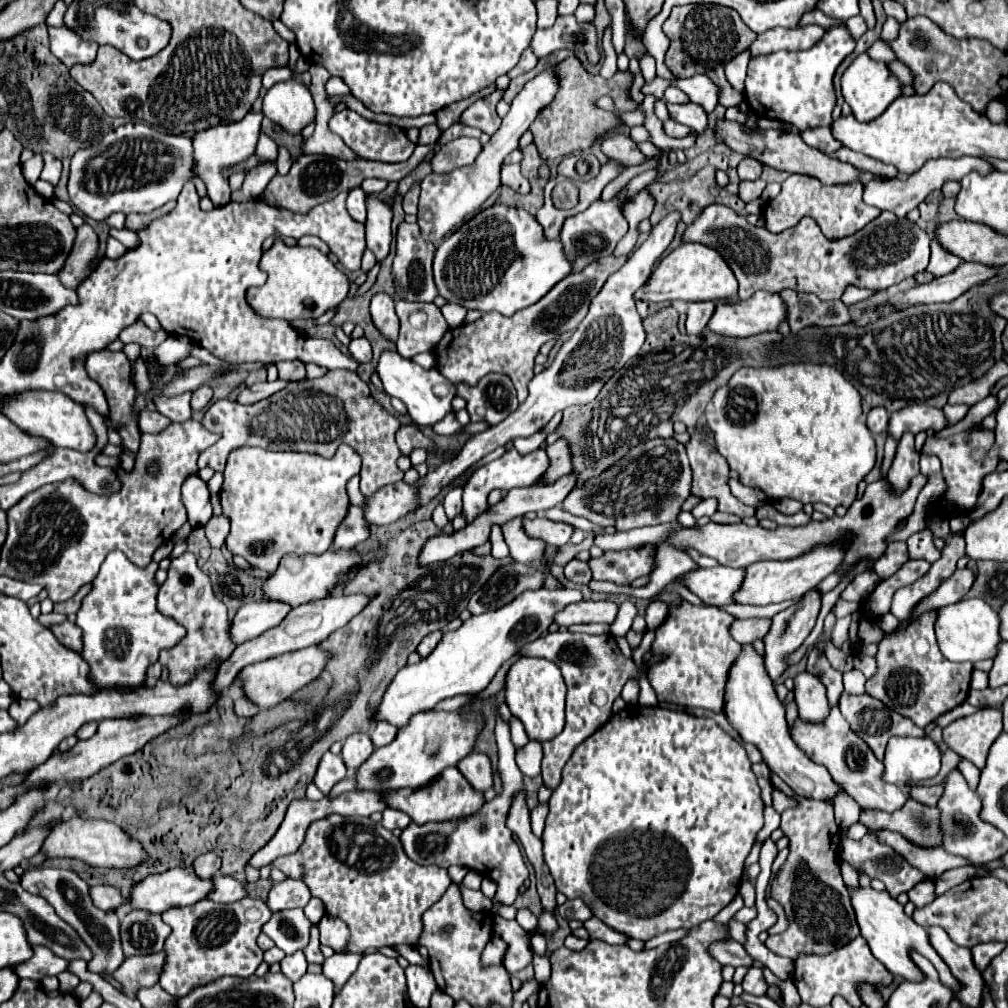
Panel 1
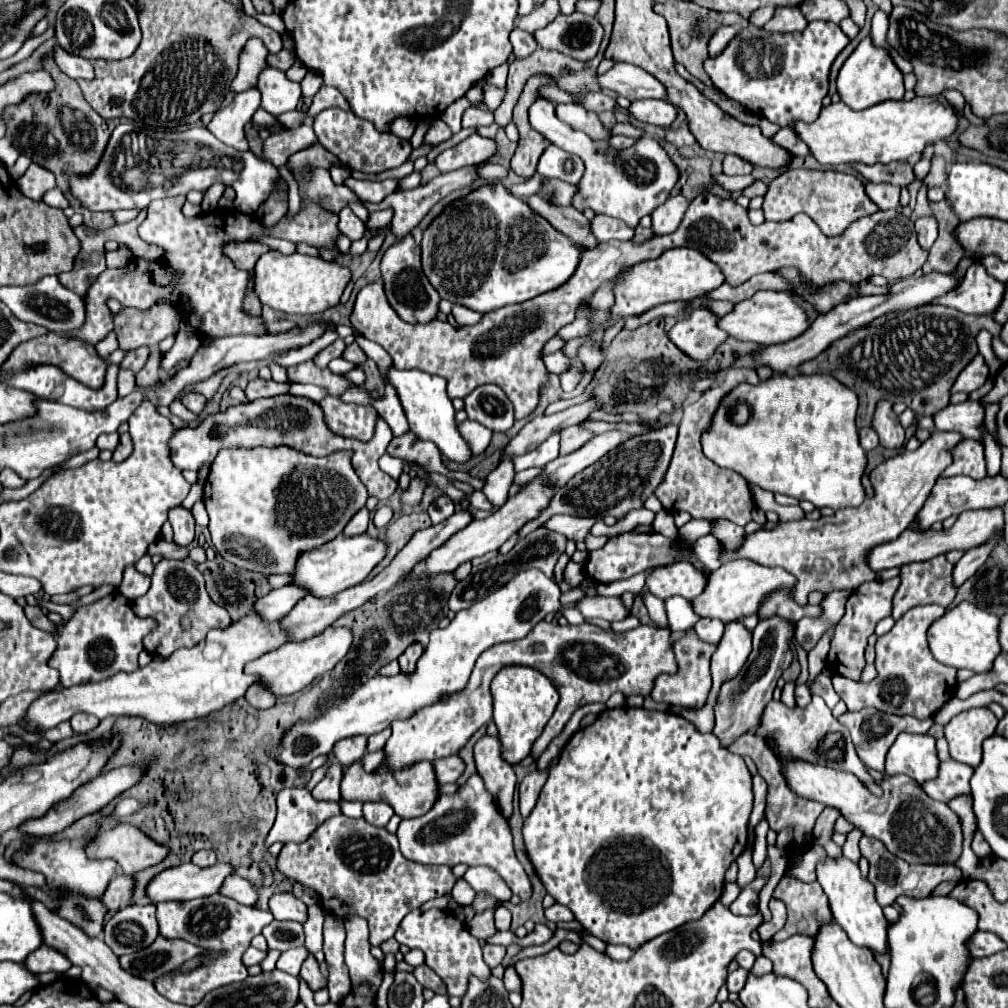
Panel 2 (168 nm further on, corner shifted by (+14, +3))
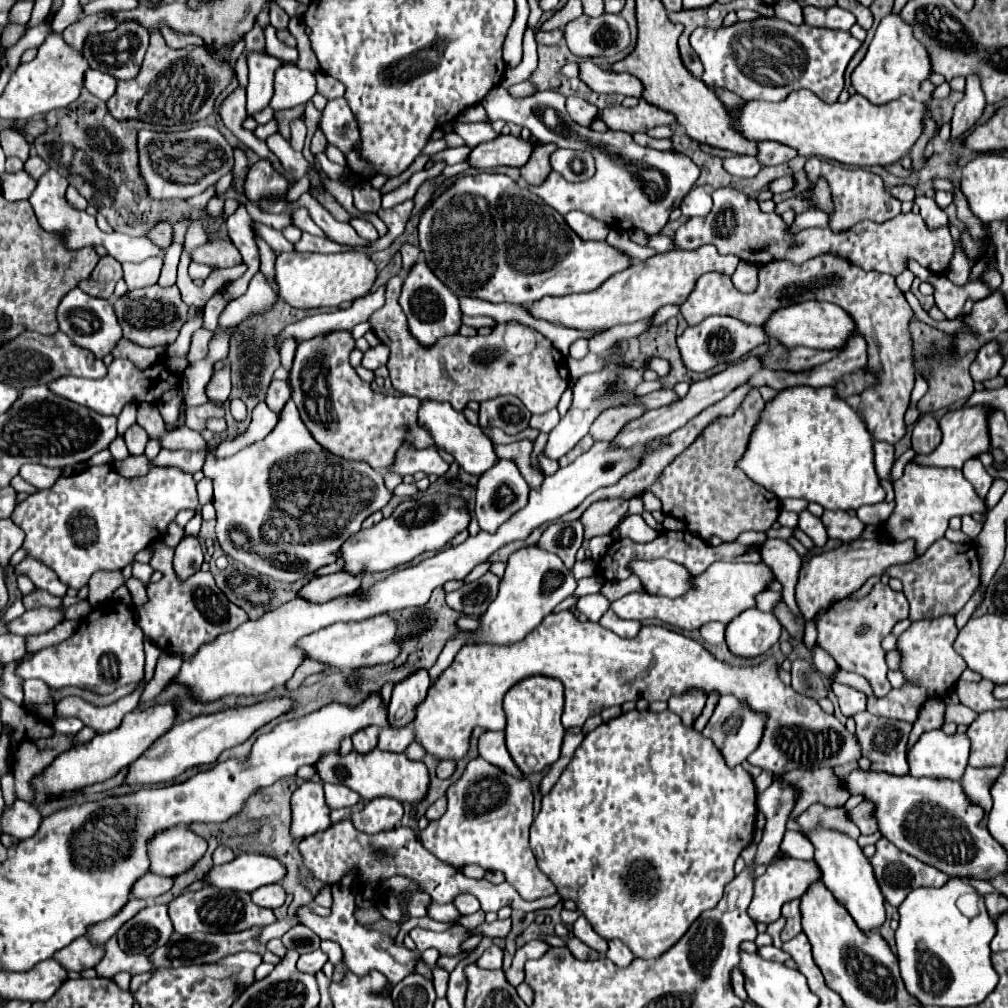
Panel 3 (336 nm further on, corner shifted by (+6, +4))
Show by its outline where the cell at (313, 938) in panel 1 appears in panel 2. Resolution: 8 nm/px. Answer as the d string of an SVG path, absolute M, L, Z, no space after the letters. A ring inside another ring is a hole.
M309 955L307 959L305 959L305 963L303 963L303 967L301 967L301 975L299 975L309 987L311 987L311 991L315 993L315 991L319 991L319 989L323 989L325 985L327 985L327 981L325 981L325 977L323 977L323 973L321 973L321 969L319 969L319 963L317 963L317 959L313 957L313 955Z

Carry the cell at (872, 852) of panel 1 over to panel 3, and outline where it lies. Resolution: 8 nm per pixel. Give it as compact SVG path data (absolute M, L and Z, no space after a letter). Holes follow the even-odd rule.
M881 838L875 846L877 846L877 852L871 858L871 866L875 870L875 878L881 886L881 892L891 906L899 906L907 898L907 894L915 888L937 888L937 886L943 886L949 882L949 876L945 876L945 872L941 872L929 864L921 864L921 860L893 848L893 844L889 844L889 840L885 840L885 838Z

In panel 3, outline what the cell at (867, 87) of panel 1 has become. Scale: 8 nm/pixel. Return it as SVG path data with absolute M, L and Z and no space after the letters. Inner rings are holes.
M885 16L877 26L877 32L869 44L869 50L861 64L851 74L853 88L865 96L871 104L883 106L899 96L913 96L919 90L921 80L931 74L931 64L925 48L913 38L913 30L899 16Z

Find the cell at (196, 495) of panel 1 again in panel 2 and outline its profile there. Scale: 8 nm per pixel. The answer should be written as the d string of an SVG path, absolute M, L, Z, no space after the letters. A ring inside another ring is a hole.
M183 507L171 509L169 523L173 525L173 531L175 531L173 543L177 543L179 547L187 547L195 537L195 519L193 519L191 511L187 511Z

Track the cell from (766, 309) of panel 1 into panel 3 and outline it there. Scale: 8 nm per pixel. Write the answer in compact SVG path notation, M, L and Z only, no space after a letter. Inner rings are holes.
M809 300L809 302L791 304L789 308L779 308L777 312L771 312L771 316L769 316L769 320L765 320L763 328L771 342L781 344L785 348L805 346L805 348L815 348L815 350L833 350L833 348L843 346L845 338L855 330L855 324L853 324L851 316L837 304Z

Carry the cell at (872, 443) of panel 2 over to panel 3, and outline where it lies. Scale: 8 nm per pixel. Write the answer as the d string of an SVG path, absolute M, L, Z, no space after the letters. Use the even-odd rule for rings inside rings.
M875 440L873 448L875 448L875 468L879 478L889 478L889 472L893 466L893 446L887 442Z

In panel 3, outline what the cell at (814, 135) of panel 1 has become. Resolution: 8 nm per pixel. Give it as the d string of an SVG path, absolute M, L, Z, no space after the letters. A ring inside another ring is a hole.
M765 140L759 144L759 154L757 160L763 166L775 166L775 164L783 164L789 162L791 158L797 156L795 148L789 148L785 144L777 144L775 140Z

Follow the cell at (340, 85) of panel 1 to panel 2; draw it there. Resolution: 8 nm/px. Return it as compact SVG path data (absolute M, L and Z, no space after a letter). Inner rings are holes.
M307 71L305 79L301 81L303 95L305 95L305 97L313 97L313 95L319 91L321 85L323 85L323 77L321 77L319 73L315 73L315 71Z

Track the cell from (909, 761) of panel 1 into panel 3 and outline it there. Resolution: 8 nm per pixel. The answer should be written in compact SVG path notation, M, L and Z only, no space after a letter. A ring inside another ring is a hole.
M943 730L923 732L907 750L909 774L915 778L959 780L969 756L969 740L963 732L947 736Z

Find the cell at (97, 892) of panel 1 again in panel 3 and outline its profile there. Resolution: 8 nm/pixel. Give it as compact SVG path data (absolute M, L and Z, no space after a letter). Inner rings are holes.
M147 872L145 876L141 876L141 880L137 880L137 884L133 884L133 898L151 900L151 898L167 892L171 888L171 884L173 884L171 878Z

